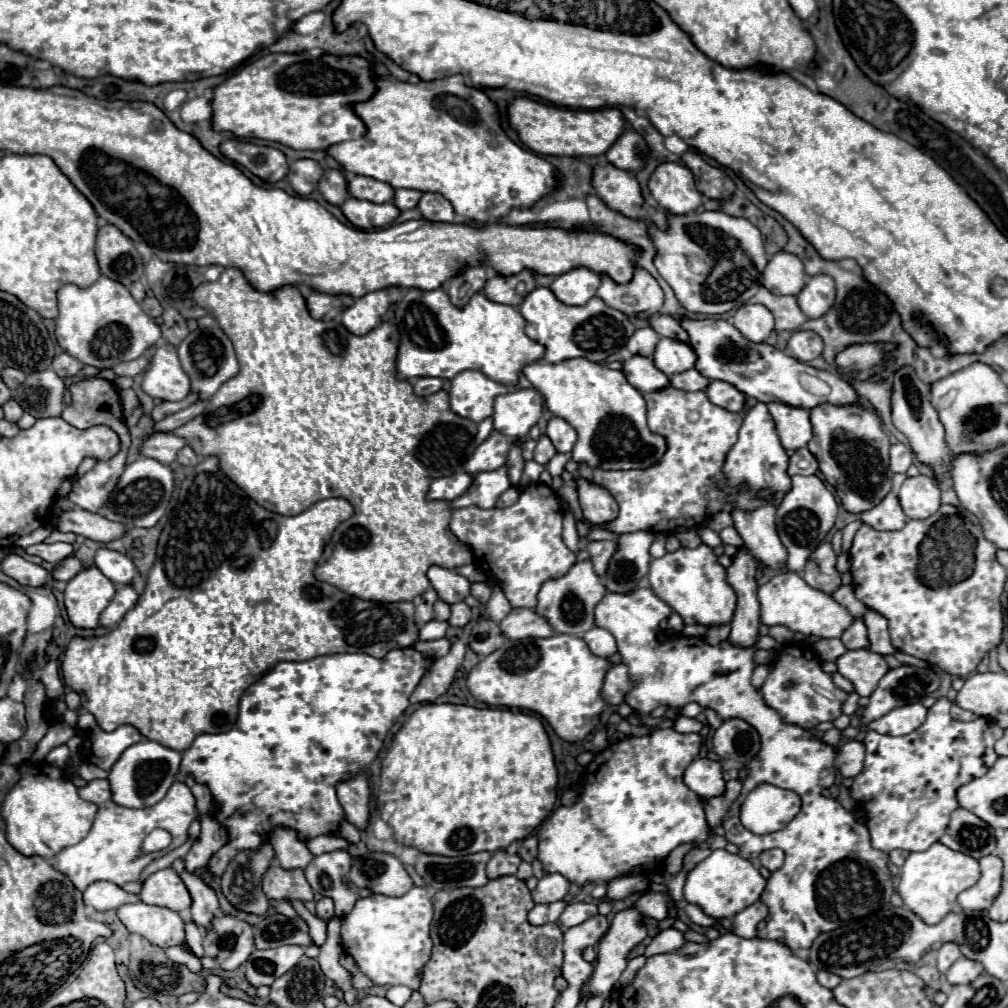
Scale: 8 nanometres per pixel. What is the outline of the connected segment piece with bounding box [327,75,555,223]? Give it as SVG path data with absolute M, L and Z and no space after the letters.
M451 75L451 77L443 77L443 79L435 79L435 81L419 81L419 83L401 83L401 81L395 81L395 79L387 79L387 81L375 81L375 93L369 101L361 101L357 105L353 105L353 111L355 115L365 123L367 127L367 133L359 139L351 139L351 141L345 141L345 143L337 143L337 145L331 145L327 149L327 153L349 173L355 173L355 175L367 175L367 177L373 177L373 179L379 179L379 181L385 181L389 183L393 189L417 189L417 191L423 191L423 193L439 193L443 195L445 199L451 201L451 205L455 207L455 213L459 213L461 217L469 219L469 221L485 221L485 223L493 223L493 221L499 221L501 217L507 215L507 211L511 207L521 207L521 209L527 209L531 207L541 195L549 193L553 187L555 187L555 169L553 165L543 159L541 155L535 155L533 151L527 151L525 147L519 147L517 143L513 143L505 131L501 129L499 121L495 119L495 109L489 101L489 97L481 91L481 89L475 89L475 87L467 87L461 79L461 75Z

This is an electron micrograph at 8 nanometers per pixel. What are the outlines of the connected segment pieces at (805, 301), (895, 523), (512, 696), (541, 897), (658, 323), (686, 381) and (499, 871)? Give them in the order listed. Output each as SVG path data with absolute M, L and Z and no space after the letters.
M829 275L809 277L805 289L801 289L801 293L797 295L801 311L811 319L825 315L833 305L833 301L835 301L835 281Z
M891 491L887 493L885 501L881 501L877 507L865 511L859 515L863 523L871 525L877 531L893 531L893 529L901 529L907 521L901 503L897 501L897 493Z
M559 633L547 639L509 639L471 669L467 687L477 701L533 711L547 719L561 739L579 743L601 725L601 713L607 707L601 689L609 667L609 659L589 653L579 637Z
M553 873L553 875L545 875L539 881L535 891L531 891L531 897L535 903L555 903L561 901L567 893L569 893L569 881L563 875Z
M655 313L651 317L647 317L647 323L661 335L661 337L671 337L671 339L677 339L677 341L685 341L687 343L687 333L681 329L681 325L669 317L669 315L663 315L663 313Z
M689 369L689 371L683 371L683 373L671 375L669 383L671 383L671 387L683 389L683 391L703 391L709 385L709 379L705 379L699 371Z
M497 851L491 857L491 861L487 863L487 877L497 879L497 877L505 877L505 875L515 875L519 863L521 863L519 855L509 855L505 851Z

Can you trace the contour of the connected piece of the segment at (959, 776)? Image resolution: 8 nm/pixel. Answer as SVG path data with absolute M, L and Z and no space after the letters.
M937 699L925 723L909 735L891 737L869 731L865 737L865 769L853 779L851 799L859 809L855 815L867 817L871 843L885 853L893 849L925 851L945 833L949 815L957 807L955 791L975 777L981 777L999 759L993 745L1003 729L981 717L977 721L955 721L949 715L951 703Z

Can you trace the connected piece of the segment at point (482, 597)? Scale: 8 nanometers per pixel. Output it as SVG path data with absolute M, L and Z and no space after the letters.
M473 583L471 585L471 595L481 601L481 603L487 603L489 597L491 597L491 587L487 583Z

